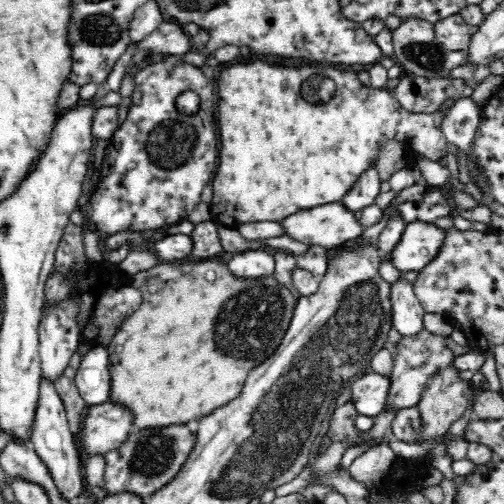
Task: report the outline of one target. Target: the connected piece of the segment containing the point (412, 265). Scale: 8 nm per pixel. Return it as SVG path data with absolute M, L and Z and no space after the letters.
M406 223L400 242L392 252L391 264L400 273L423 270L438 256L444 235L445 230L432 223Z

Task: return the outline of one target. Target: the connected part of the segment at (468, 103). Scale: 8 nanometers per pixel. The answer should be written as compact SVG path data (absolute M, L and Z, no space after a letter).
M471 97L458 99L446 113L444 120L442 120L441 129L443 130L444 136L447 138L447 142L455 144L458 148L463 150L467 155L468 162L469 154L472 153L470 145L472 145L476 136L478 122L480 122L480 105L478 105Z

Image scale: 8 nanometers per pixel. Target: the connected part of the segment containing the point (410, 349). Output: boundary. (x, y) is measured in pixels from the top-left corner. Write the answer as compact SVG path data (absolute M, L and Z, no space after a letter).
M422 328L416 336L402 336L402 338L390 349L393 356L392 376L389 380L391 386L387 396L385 408L387 410L402 410L418 404L420 397L426 390L428 380L436 374L438 369L453 364L454 353L448 349L447 342L450 337L434 335Z

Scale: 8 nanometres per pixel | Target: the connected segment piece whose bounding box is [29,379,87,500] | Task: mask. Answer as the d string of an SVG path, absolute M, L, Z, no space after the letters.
M42 379L39 390L34 422L30 427L29 442L40 460L49 468L48 472L53 477L62 498L72 500L87 490L84 480L83 455L74 445L74 439L67 423L66 409L62 399L56 393L54 383L48 379Z

